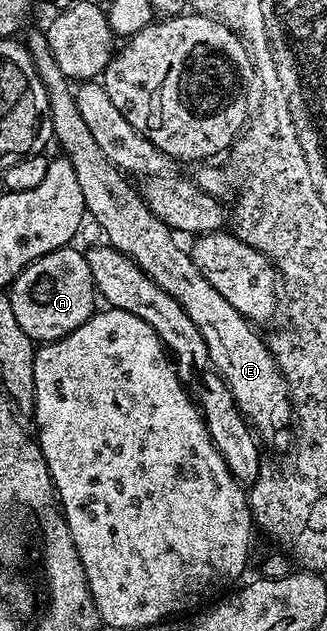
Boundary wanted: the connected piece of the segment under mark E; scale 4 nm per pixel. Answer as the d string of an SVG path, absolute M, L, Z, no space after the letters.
M42 29L31 30L25 37L25 45L33 64L37 68L37 76L41 76L41 84L45 84L47 93L47 114L51 118L51 130L59 141L62 153L73 164L73 172L77 172L77 185L81 188L81 196L85 200L85 211L103 229L106 245L129 256L157 286L185 308L189 320L197 324L197 332L201 332L201 340L205 340L205 348L209 348L211 363L225 380L225 384L235 397L235 404L244 418L254 420L254 429L267 437L271 446L283 446L287 442L287 422L283 418L292 417L293 407L291 395L287 393L287 381L279 371L279 365L271 354L271 347L266 341L259 339L254 325L225 300L217 289L209 284L203 273L195 265L190 253L178 246L174 231L154 216L147 207L143 195L134 185L130 186L128 175L112 164L109 156L101 152L101 144L89 132L89 124L81 116L81 108L75 103L75 90L72 79L61 72L61 64L53 60L53 52L49 48L49 40Z

